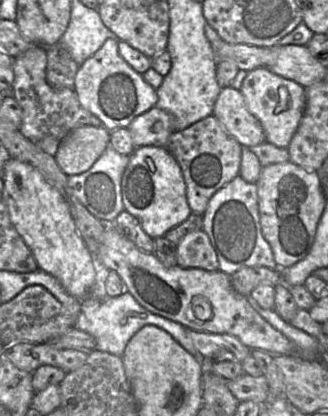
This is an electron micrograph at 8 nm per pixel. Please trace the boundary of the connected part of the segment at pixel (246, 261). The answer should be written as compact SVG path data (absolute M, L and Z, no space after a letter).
M238 175L216 191L210 198L207 208L202 215L202 230L209 237L215 250L219 271L230 276L243 267L262 266L277 270L278 266L274 260L272 249L261 233L257 187L255 183L249 183Z

